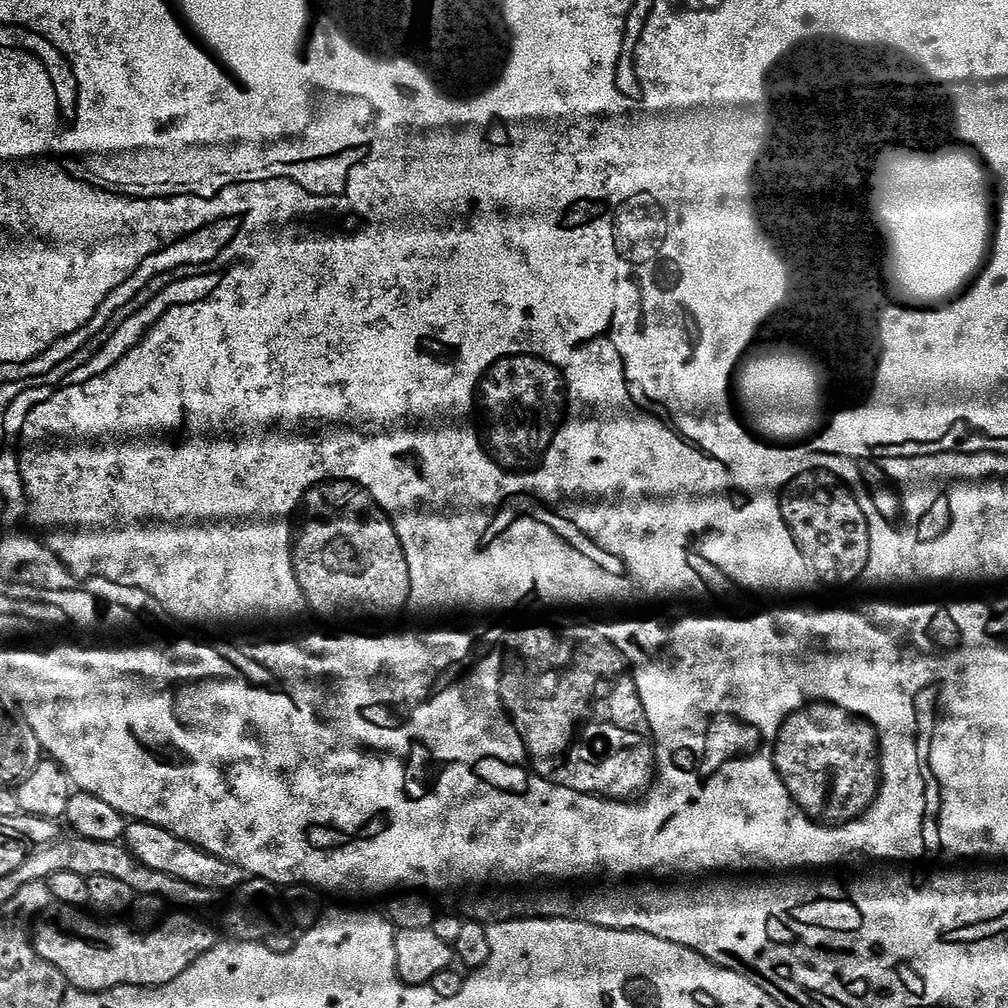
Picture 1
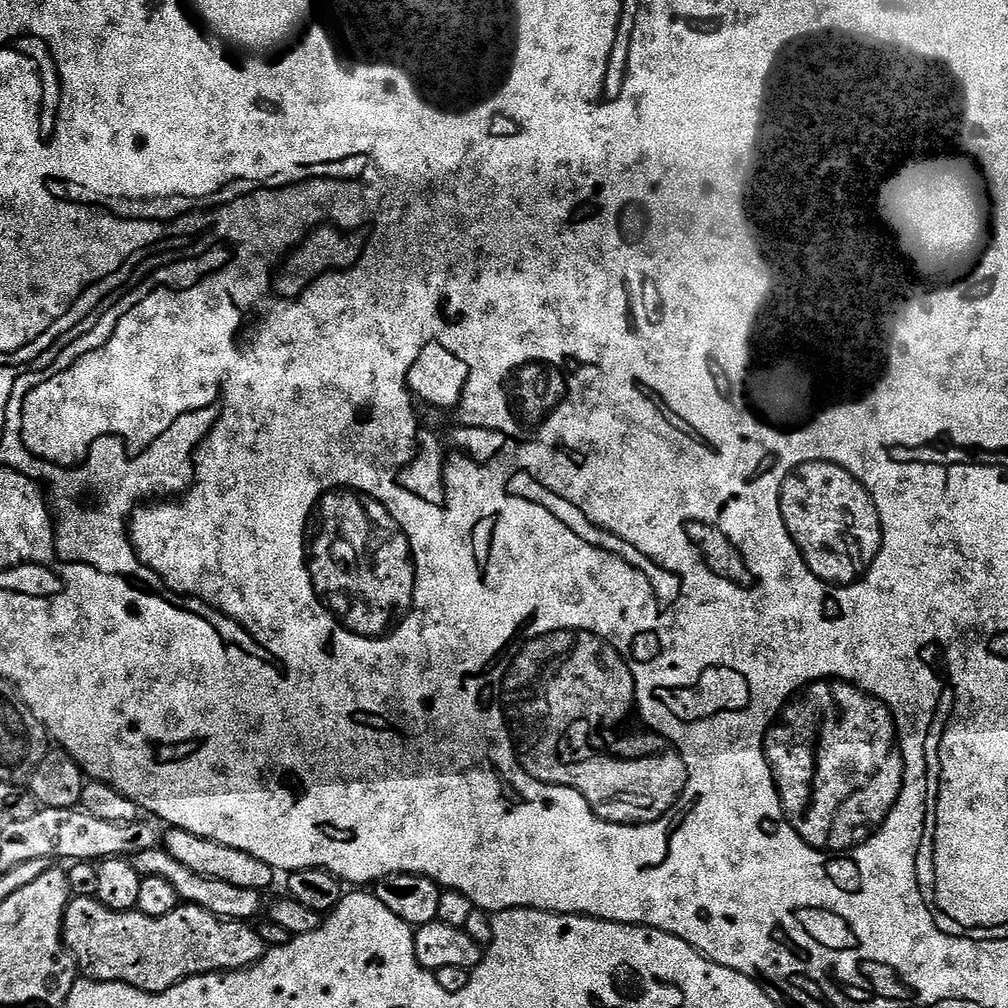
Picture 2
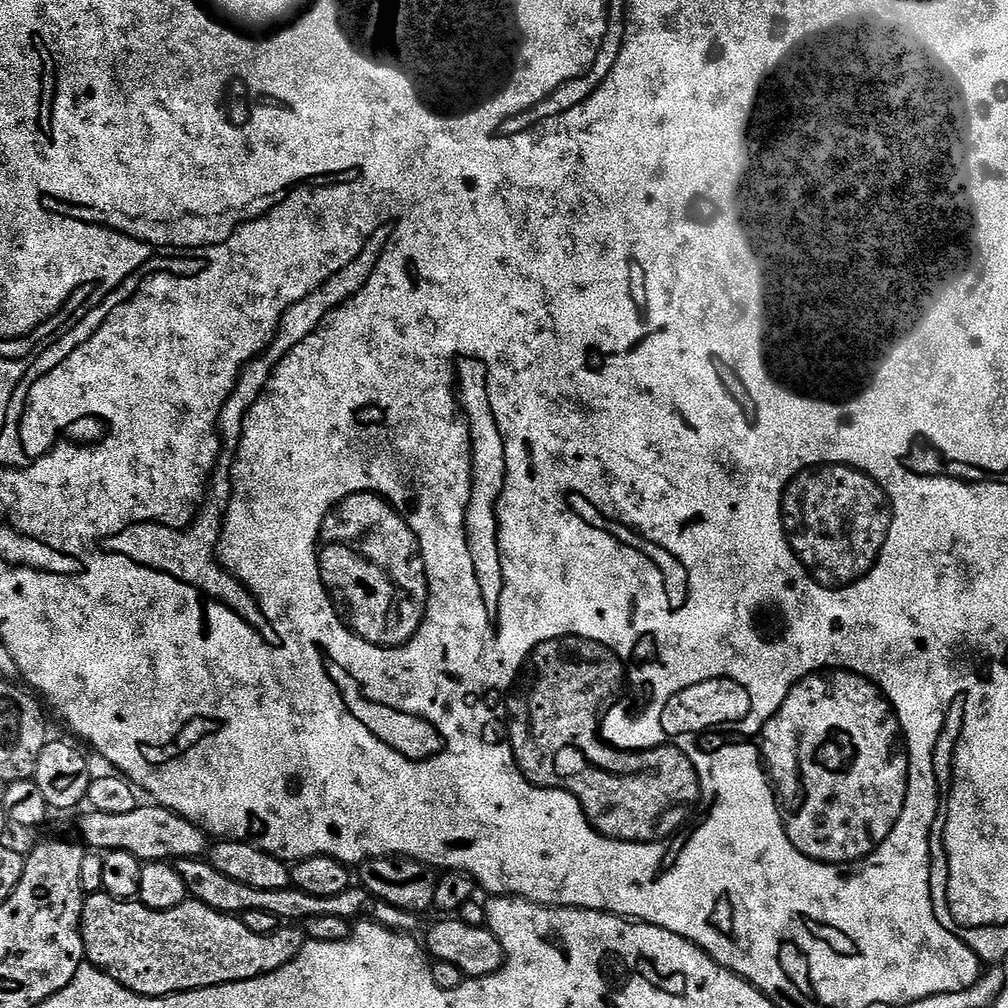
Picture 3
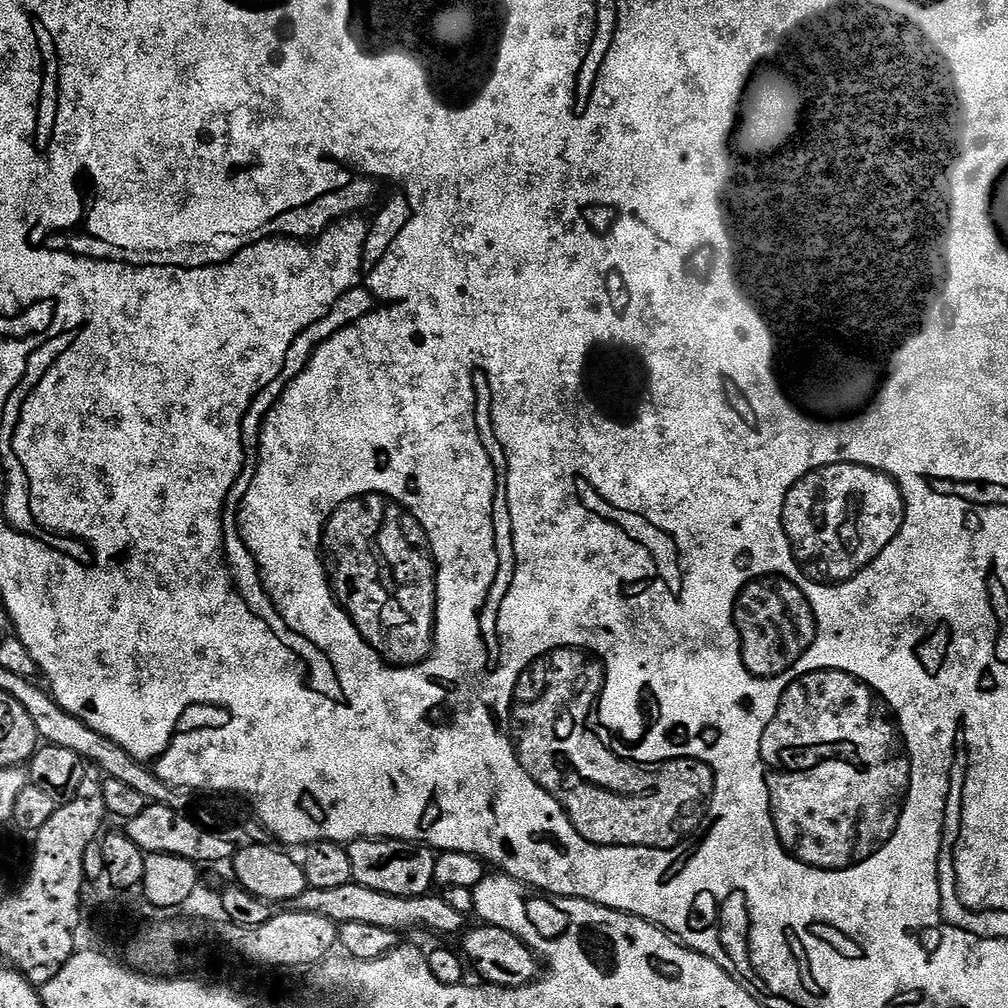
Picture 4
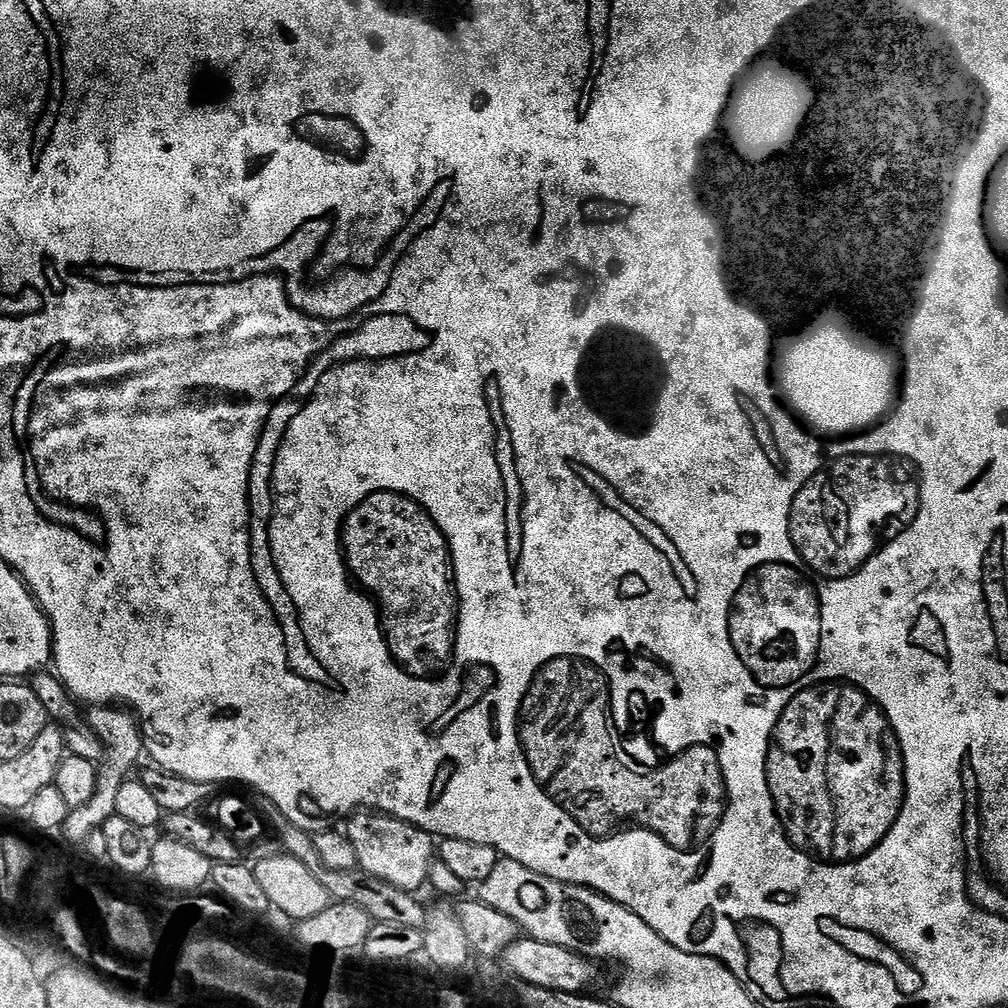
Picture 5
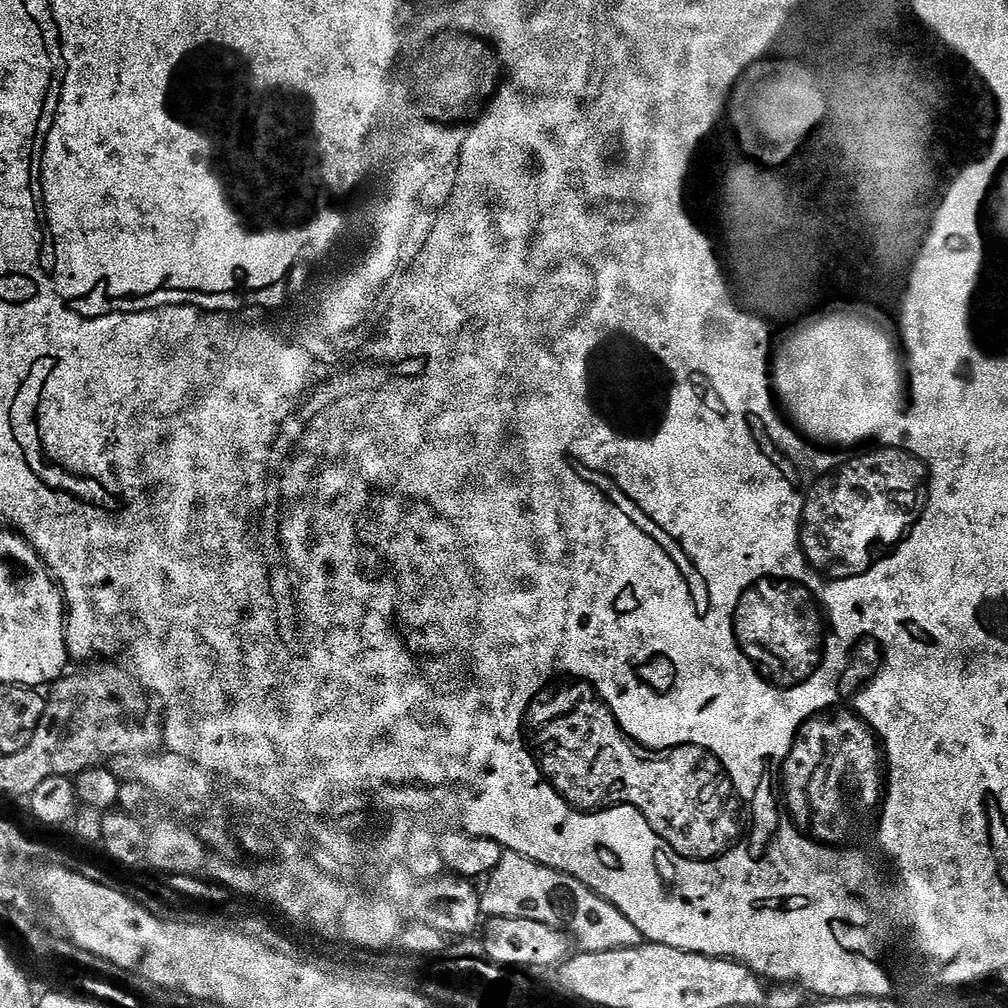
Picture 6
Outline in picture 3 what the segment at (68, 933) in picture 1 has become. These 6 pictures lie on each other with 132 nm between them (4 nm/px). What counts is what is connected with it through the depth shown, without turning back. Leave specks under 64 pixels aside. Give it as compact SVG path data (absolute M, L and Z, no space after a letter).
M103 890L85 895L84 905L82 906L82 918L80 919L80 933L82 934L87 963L91 964L93 968L99 968L101 972L106 972L110 978L117 980L123 988L137 992L140 996L174 996L178 992L193 992L199 988L233 984L234 982L242 982L243 980L258 978L259 976L276 972L282 966L286 966L286 962L293 960L306 942L305 933L301 929L299 932L296 928L299 927L281 926L275 928L270 934L254 934L254 930L246 930L243 919L239 915L215 912L210 906L206 906L202 902L191 898L184 900L182 906L178 906L174 910L150 910L145 904L136 900L116 900Z

